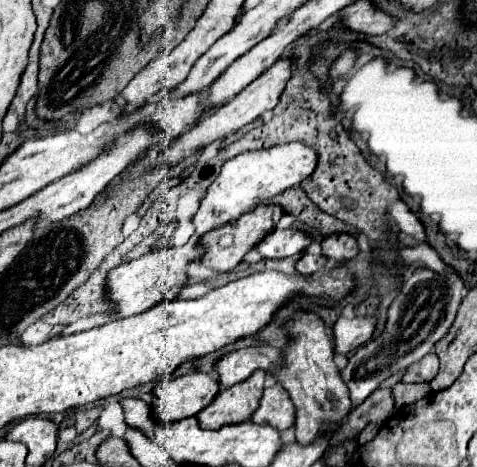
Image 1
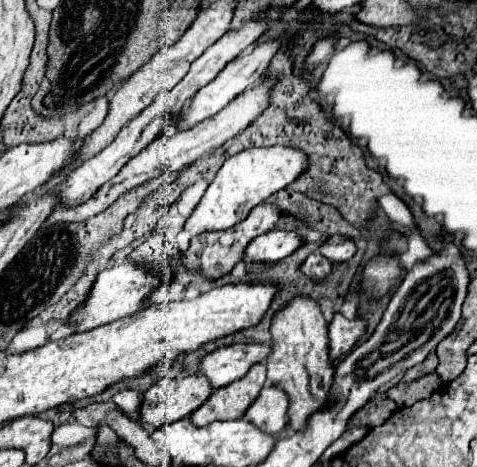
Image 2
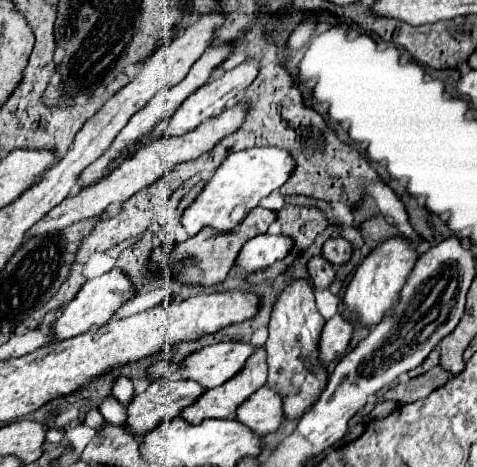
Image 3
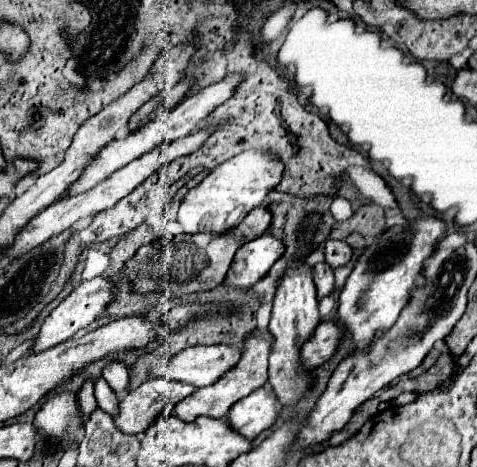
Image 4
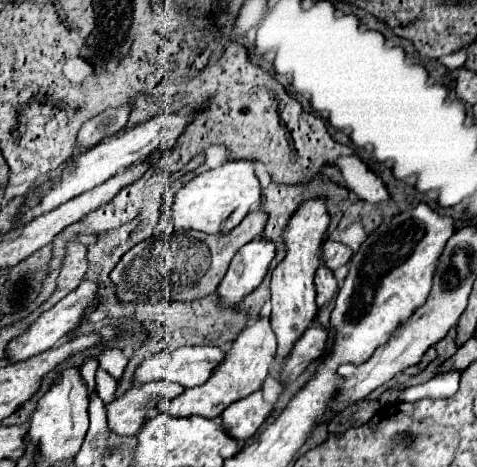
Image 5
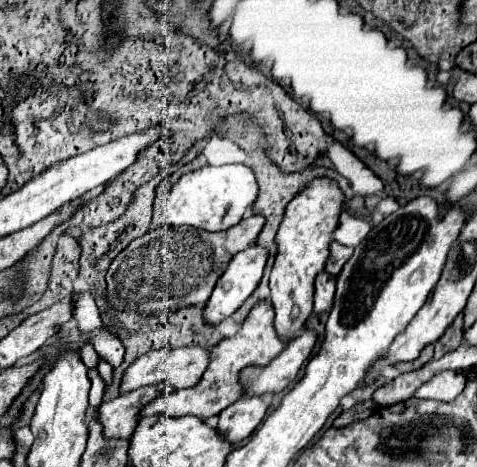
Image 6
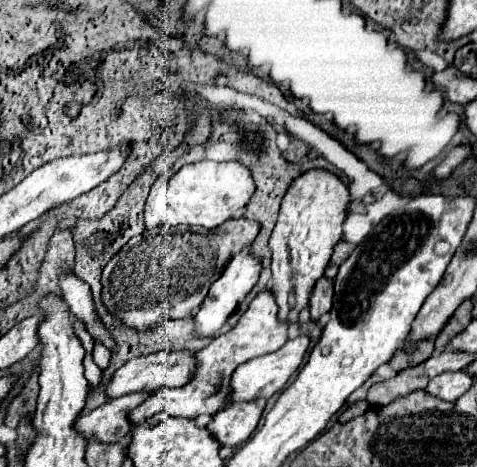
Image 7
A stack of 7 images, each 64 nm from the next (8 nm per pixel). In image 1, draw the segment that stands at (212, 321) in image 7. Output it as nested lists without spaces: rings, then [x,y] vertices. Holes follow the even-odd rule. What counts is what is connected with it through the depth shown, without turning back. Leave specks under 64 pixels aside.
[[[296,228],[288,230],[274,230],[270,232],[256,250],[262,258],[288,258],[294,254],[302,254],[312,244],[312,238],[306,232],[300,232]]]

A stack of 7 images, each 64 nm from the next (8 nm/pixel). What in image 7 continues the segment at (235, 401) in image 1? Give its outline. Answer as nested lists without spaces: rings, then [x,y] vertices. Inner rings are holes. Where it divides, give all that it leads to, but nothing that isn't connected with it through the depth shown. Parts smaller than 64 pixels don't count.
[[[260,292],[248,306],[248,310],[242,314],[240,322],[222,336],[212,338],[212,342],[196,354],[198,358],[198,370],[194,378],[182,386],[182,388],[164,388],[152,392],[136,410],[130,412],[130,422],[132,426],[144,422],[146,418],[164,412],[168,416],[186,416],[186,418],[198,418],[200,414],[210,414],[214,416],[220,408],[226,406],[226,398],[230,392],[230,378],[232,372],[258,356],[266,356],[270,352],[276,352],[282,348],[288,340],[288,326],[278,320],[278,306],[272,296],[272,292]]]

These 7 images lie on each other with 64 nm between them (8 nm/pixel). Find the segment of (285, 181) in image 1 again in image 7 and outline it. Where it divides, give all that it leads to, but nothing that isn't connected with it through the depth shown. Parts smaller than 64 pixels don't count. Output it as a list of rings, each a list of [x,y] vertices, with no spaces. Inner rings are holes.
[[[202,160],[196,164],[188,164],[180,168],[156,200],[154,216],[164,224],[188,224],[188,226],[204,226],[204,228],[218,228],[226,220],[242,210],[248,200],[252,198],[256,184],[248,172],[248,168],[240,162],[212,162]]]

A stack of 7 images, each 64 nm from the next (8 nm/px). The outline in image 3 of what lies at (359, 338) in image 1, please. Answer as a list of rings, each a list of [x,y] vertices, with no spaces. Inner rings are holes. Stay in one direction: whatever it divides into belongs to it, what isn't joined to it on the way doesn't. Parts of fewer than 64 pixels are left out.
[[[336,314],[330,318],[322,330],[322,340],[320,340],[320,360],[322,364],[330,364],[334,358],[346,352],[350,340],[352,340],[354,326],[342,316]]]

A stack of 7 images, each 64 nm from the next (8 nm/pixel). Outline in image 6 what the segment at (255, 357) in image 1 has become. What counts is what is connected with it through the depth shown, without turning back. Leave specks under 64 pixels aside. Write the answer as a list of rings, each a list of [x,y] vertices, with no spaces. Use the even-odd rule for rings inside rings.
[[[186,346],[186,348],[162,348],[156,352],[148,352],[140,356],[124,374],[122,392],[136,390],[140,386],[148,384],[158,384],[158,382],[168,382],[174,388],[190,388],[200,382],[200,376],[206,372],[210,360],[210,350],[208,348],[196,348],[196,346]],[[184,382],[184,384],[182,384]]]

